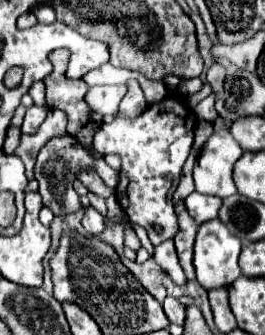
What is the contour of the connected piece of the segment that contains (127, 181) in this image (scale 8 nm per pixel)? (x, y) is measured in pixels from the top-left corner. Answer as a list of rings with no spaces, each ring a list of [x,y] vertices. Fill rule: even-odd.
[[[165,99],[163,103],[155,103],[137,119],[123,119],[115,115],[113,123],[103,123],[93,139],[95,151],[107,155],[121,155],[121,179],[115,189],[115,195],[125,211],[125,215],[147,229],[153,245],[159,245],[167,239],[173,239],[179,225],[173,209],[173,191],[179,185],[181,169],[189,157],[189,149],[193,145],[193,129],[195,123],[187,123],[193,113],[177,99]],[[153,225],[161,225],[163,231],[155,233]]]

